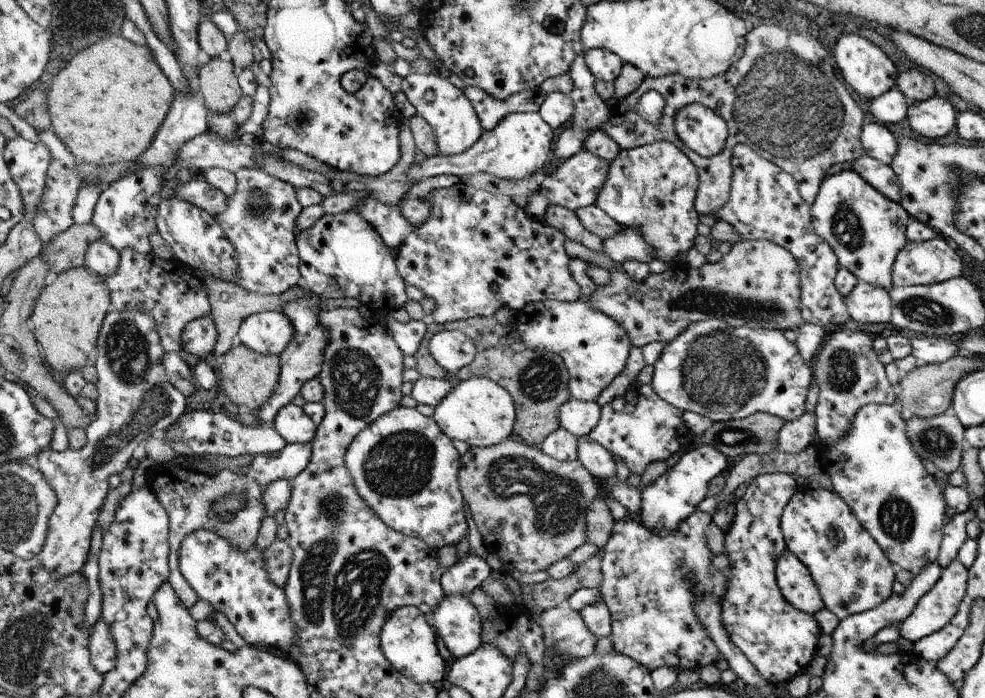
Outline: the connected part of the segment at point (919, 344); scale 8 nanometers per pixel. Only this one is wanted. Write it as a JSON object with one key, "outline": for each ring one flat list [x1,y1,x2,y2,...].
{"outline":[[911,338,912,353,916,358,917,367,942,364,952,359,958,353,958,347,954,342,948,342,947,338]]}

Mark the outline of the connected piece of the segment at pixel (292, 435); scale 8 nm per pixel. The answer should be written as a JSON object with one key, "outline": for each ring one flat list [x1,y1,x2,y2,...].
{"outline":[[288,404,283,407,273,421,276,432,290,444,307,444,315,439,318,426,303,408,296,404]]}

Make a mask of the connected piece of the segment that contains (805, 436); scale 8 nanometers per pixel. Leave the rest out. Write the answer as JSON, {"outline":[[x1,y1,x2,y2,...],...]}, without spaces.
{"outline":[[804,412,800,419,782,426,776,450,786,454,802,453,812,445,815,431,815,413]]}

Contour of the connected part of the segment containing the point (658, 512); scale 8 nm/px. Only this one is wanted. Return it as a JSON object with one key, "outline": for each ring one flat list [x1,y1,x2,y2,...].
{"outline":[[702,444,700,448,693,448,688,453,682,454,679,461,672,466,672,468,668,468,665,474,662,474,660,478,642,489,640,492,640,498,642,500,642,504,640,504,640,516,632,516,622,504,619,504,613,497,606,494,606,502,608,508,610,508,610,514,612,514,612,518,614,518,615,522,620,522,620,520,634,520,636,524,643,526,647,533,657,535,658,532,664,532,665,535,675,533,682,523,692,516,694,512,698,511,698,504,707,497,708,482,718,476,718,474,724,476,727,468,728,460,722,452,718,452,718,450,716,450,714,446,710,446,710,444]]}

